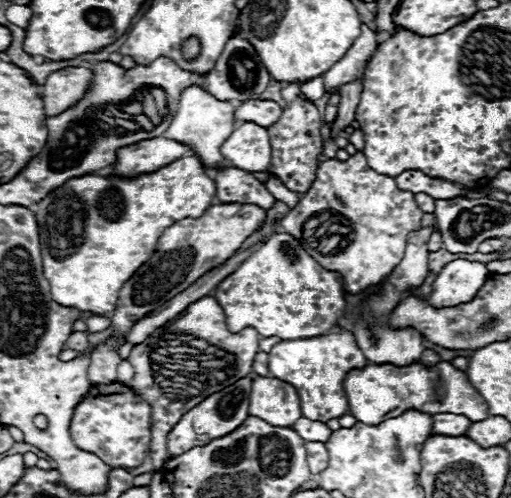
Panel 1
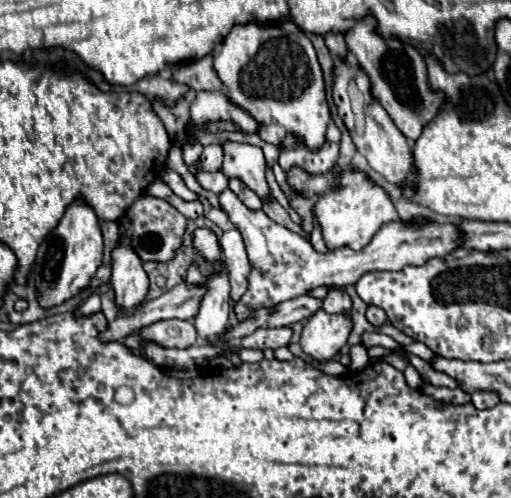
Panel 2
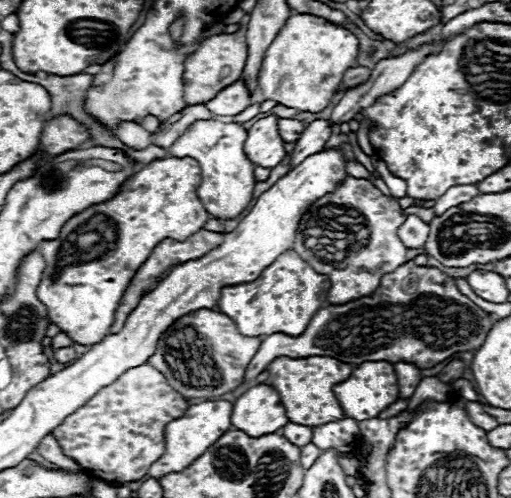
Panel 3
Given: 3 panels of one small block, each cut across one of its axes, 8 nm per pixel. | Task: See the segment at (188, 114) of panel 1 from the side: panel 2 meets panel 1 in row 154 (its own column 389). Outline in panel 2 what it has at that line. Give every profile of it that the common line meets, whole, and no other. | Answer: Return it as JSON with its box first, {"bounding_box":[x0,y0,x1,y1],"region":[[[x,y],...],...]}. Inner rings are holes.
{"bounding_box":[312,168,400,250],"region":[[[358,168],[344,170],[344,174],[340,178],[340,190],[330,190],[328,194],[320,196],[312,208],[312,214],[314,214],[314,222],[322,230],[324,242],[330,250],[342,248],[342,246],[360,250],[380,230],[380,224],[400,218],[392,200],[388,198],[386,190],[382,186],[378,186],[364,170],[358,170]]]}

